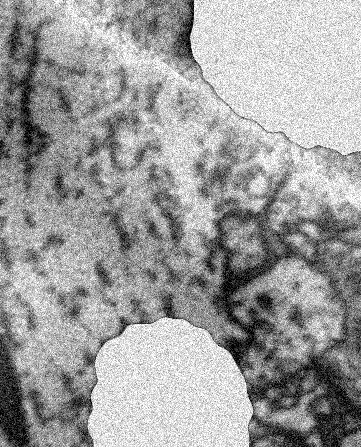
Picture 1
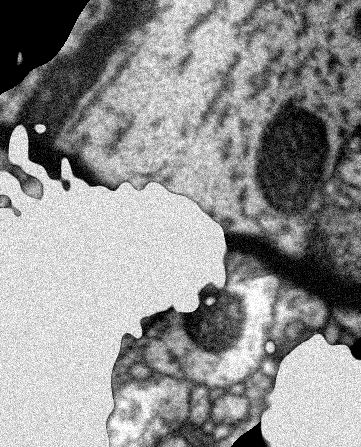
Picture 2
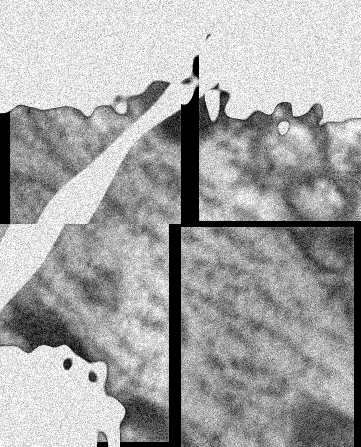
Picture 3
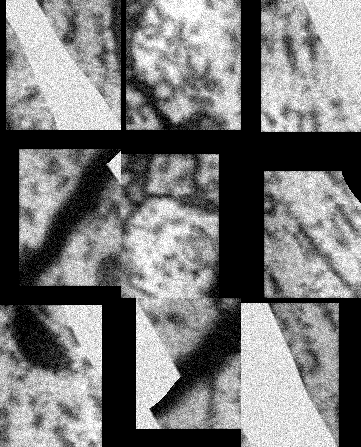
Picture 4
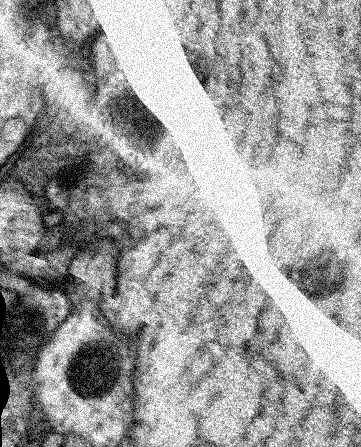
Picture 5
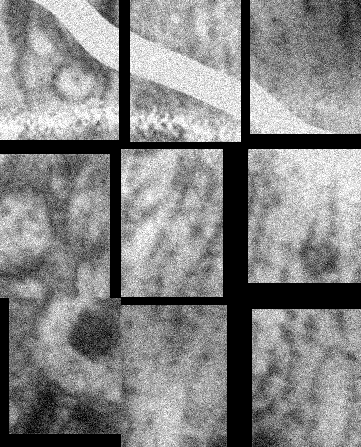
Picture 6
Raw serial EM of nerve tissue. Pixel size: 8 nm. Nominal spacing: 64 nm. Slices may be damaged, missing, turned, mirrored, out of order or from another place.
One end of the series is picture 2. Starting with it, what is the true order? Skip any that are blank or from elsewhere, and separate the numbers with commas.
2, 5, 6, 3, 1, 4

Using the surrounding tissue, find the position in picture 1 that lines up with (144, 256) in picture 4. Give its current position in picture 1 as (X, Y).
(319, 314)

